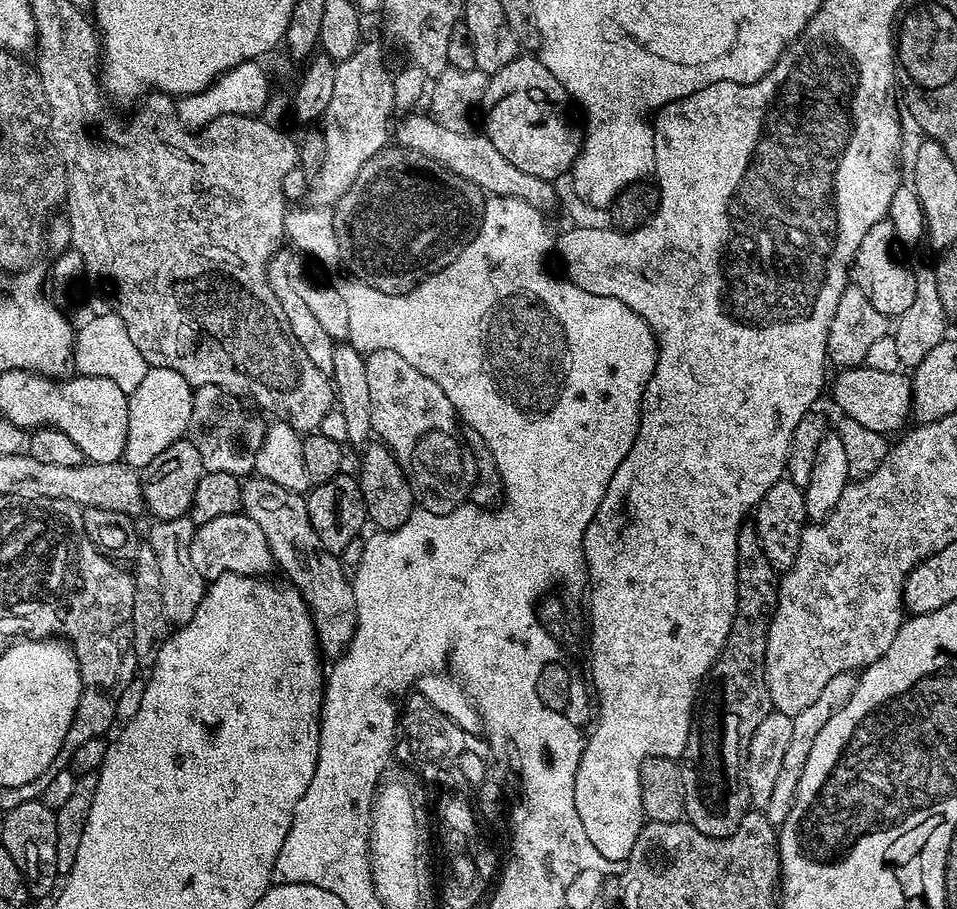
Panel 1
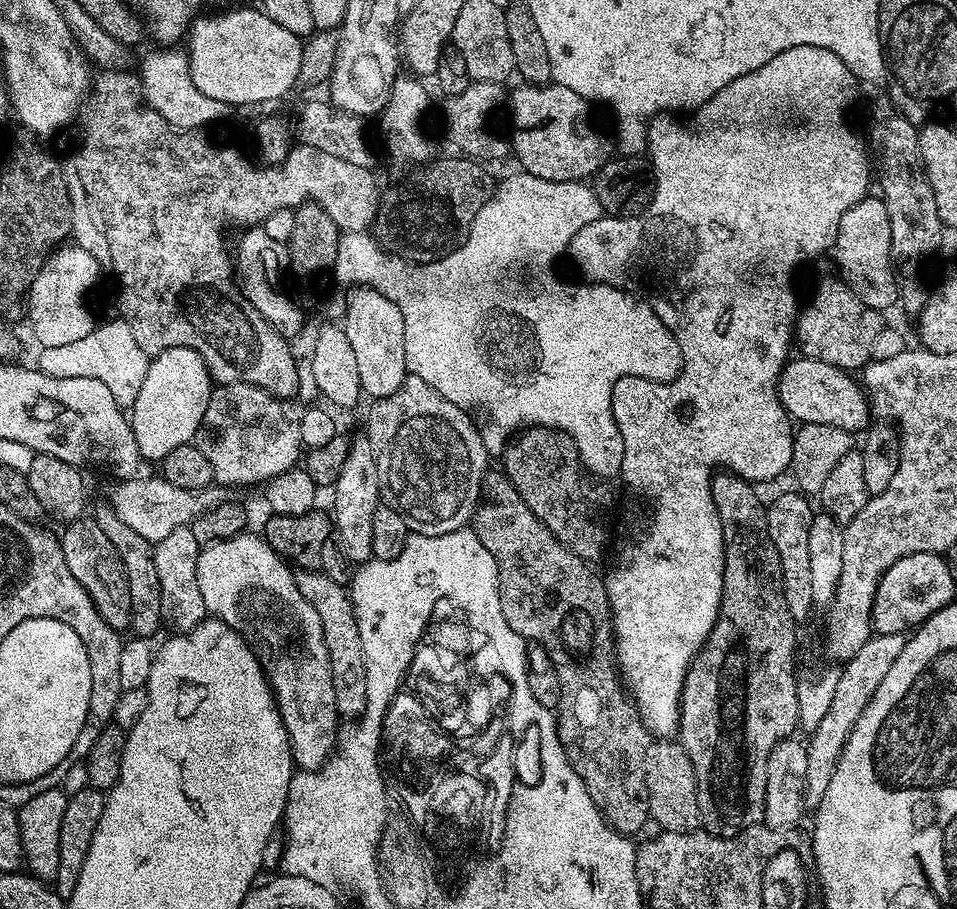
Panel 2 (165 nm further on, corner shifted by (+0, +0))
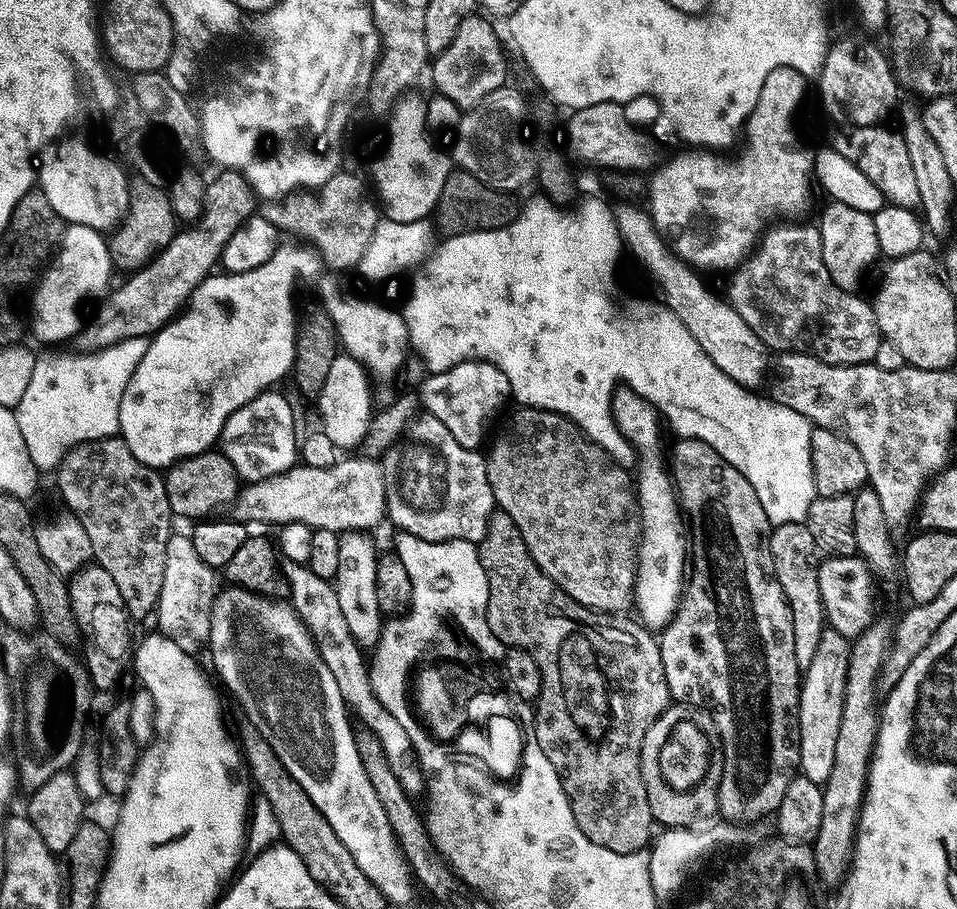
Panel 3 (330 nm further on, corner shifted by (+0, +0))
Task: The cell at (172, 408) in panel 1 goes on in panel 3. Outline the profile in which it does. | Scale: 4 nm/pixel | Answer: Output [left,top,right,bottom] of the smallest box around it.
[119,246,308,470]

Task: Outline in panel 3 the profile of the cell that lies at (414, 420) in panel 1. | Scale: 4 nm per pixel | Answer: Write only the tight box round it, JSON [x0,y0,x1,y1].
[380,415,497,545]

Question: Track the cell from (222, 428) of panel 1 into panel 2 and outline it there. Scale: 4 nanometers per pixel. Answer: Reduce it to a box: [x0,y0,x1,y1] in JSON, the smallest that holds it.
[194,384,302,485]

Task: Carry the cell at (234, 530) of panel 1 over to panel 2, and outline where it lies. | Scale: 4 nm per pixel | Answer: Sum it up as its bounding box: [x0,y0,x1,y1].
[198,530,338,770]

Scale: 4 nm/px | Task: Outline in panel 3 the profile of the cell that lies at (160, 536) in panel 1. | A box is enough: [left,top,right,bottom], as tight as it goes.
[154,534,218,654]

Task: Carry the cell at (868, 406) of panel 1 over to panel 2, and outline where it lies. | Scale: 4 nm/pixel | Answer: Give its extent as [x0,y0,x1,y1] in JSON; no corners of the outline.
[780,358,869,434]

